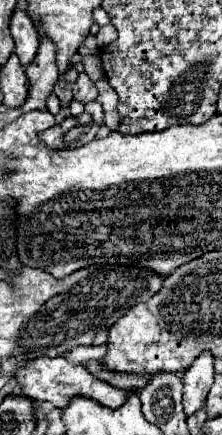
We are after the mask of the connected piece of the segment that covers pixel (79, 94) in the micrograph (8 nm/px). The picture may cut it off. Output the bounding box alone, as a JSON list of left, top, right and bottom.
[73,72,97,102]

